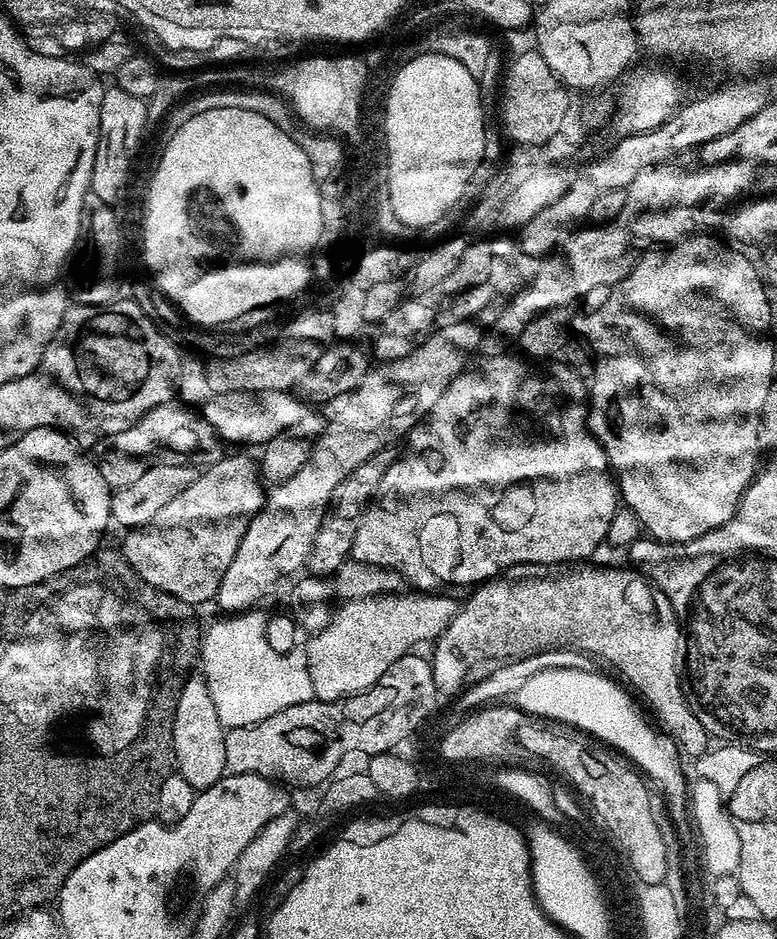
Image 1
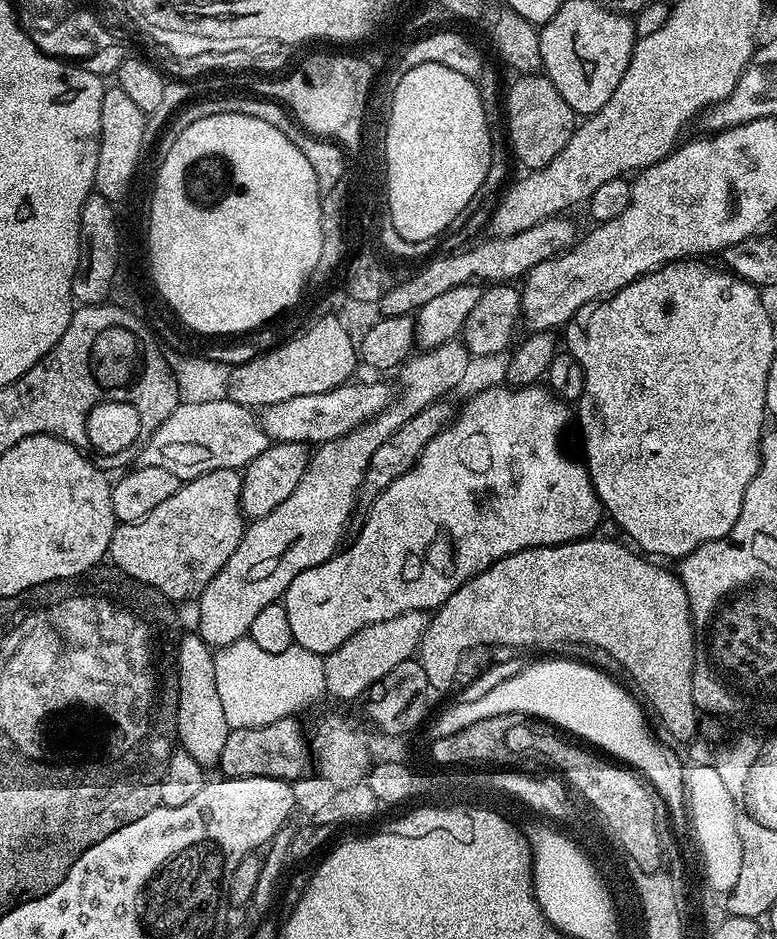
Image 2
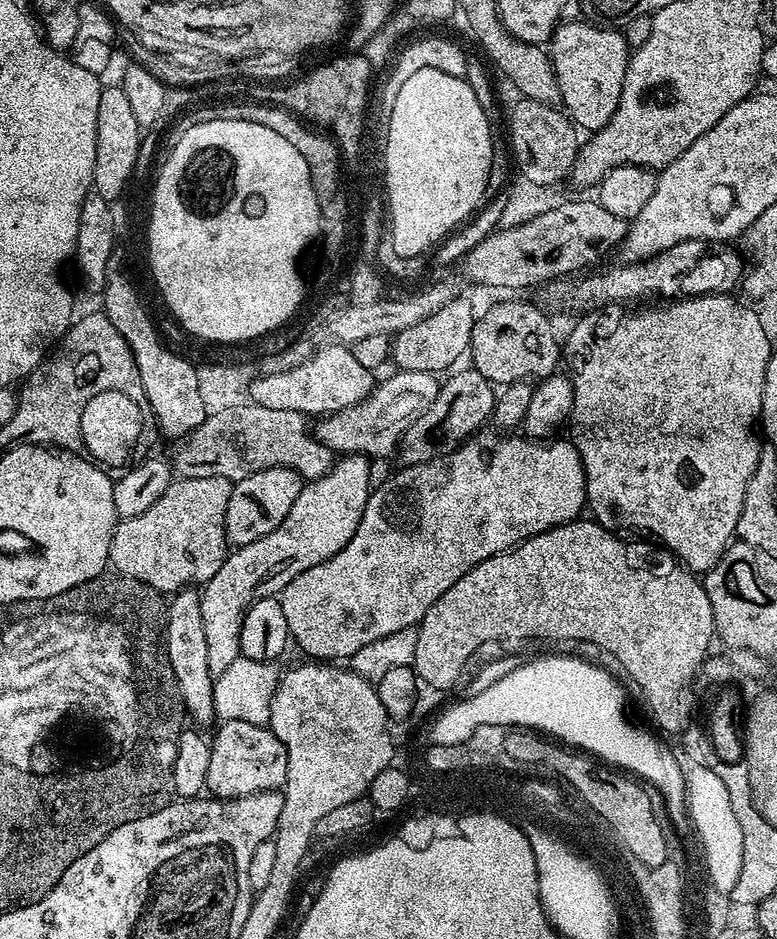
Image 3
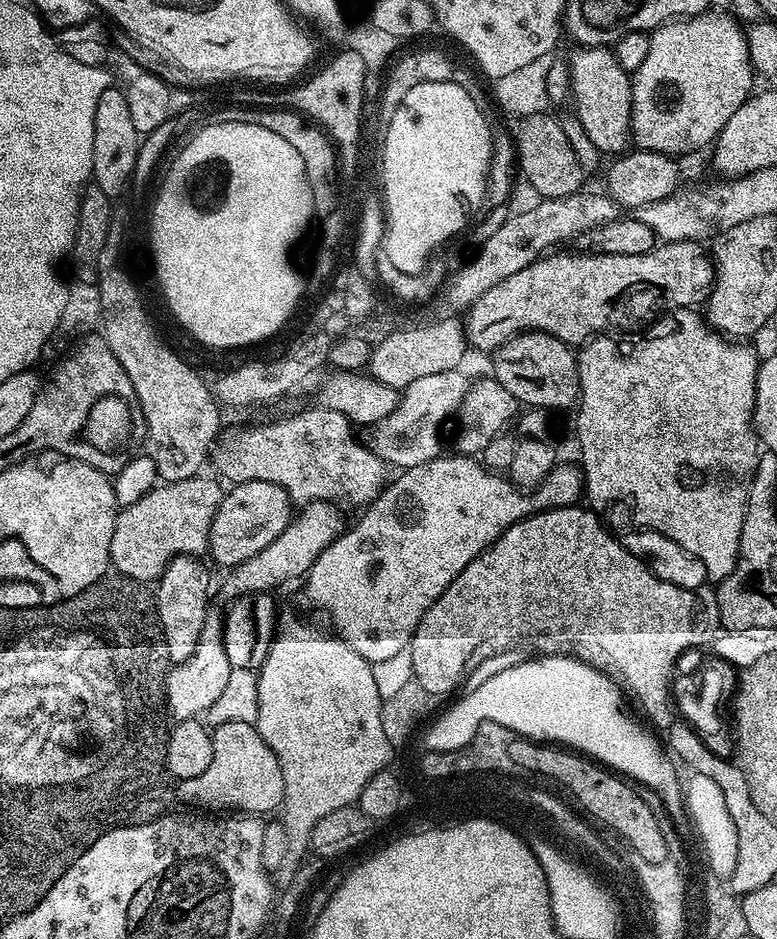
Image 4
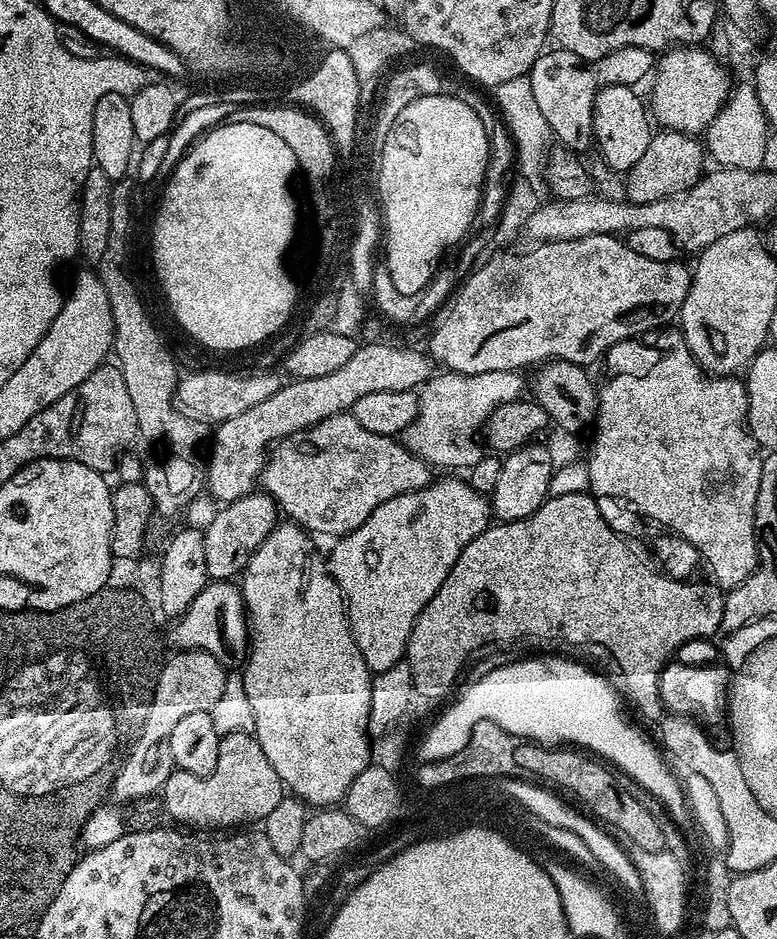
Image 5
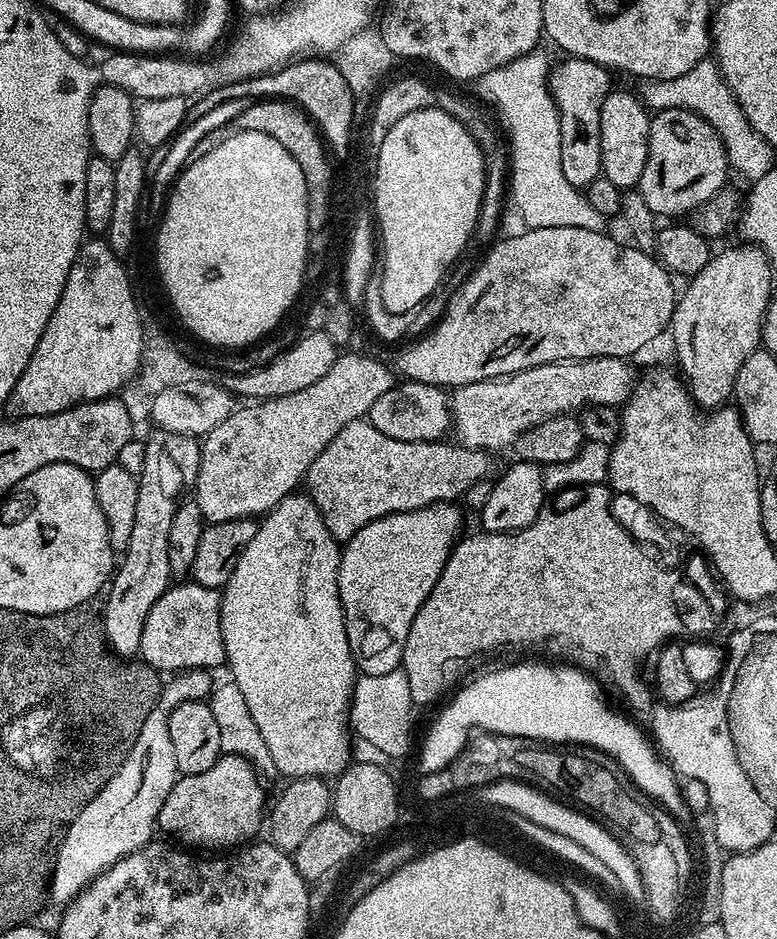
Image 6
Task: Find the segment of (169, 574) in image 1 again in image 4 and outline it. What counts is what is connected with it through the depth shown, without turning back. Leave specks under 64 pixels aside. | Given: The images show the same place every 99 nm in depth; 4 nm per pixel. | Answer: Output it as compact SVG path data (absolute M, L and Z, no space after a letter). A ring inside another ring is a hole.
M201 474L173 484L164 482L151 488L146 494L142 494L142 498L138 498L138 502L123 505L117 511L114 534L110 538L111 567L117 568L115 571L121 577L137 582L155 582L160 579L169 560L176 556L203 557L208 552L211 523L214 522L215 512L225 494L225 489L220 488L221 481L216 480L211 480L207 474Z

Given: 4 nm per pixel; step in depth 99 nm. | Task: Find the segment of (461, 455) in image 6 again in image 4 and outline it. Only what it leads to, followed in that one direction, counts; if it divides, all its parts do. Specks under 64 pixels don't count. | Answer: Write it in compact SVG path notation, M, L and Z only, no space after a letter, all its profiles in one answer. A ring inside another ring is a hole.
M313 406L281 420L230 429L228 441L215 445L210 460L216 463L219 475L232 484L261 480L282 485L296 506L325 500L360 510L379 498L389 479L390 468L352 431L352 421L338 410Z

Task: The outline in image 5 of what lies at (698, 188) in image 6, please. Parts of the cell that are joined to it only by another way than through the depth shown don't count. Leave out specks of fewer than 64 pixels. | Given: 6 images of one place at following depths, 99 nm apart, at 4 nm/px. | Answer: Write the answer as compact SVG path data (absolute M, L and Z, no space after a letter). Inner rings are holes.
M671 130L657 131L650 146L646 146L646 154L642 154L641 160L634 162L626 174L624 184L627 199L634 203L648 203L689 191L706 172L704 160L706 161L705 145L695 135Z

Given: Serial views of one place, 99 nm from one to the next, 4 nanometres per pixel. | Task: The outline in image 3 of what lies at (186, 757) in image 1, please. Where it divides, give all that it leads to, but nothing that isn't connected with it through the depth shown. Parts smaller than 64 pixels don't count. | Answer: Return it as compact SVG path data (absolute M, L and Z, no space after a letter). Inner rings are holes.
M185 586L171 597L166 605L168 621L164 631L166 650L170 666L174 666L174 678L180 687L180 698L184 701L184 710L200 724L208 724L217 719L214 710L214 677L206 662L206 630L202 627L202 606L200 592L195 587Z

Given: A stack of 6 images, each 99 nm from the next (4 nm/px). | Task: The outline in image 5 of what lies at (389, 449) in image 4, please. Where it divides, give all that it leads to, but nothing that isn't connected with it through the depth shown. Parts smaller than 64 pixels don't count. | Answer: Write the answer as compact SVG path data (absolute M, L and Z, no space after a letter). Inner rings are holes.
M490 370L490 374L462 374L461 372L441 371L433 375L419 389L420 405L418 414L410 426L402 434L404 447L409 448L418 458L422 458L433 469L448 468L444 470L456 470L452 468L464 468L470 470L479 462L482 449L476 441L476 435L485 431L489 418L497 408L501 408L506 402L514 402L521 399L526 392L526 380L523 380L519 371L507 372L506 370Z

